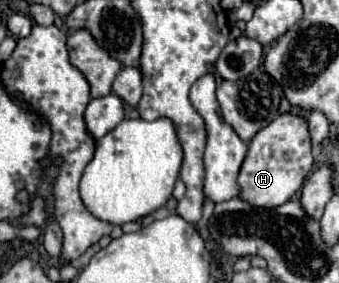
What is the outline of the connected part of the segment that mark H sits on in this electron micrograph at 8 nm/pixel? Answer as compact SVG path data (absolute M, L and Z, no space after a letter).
M281 113L275 121L271 121L267 127L263 127L249 143L247 157L239 169L239 197L255 207L277 207L291 199L291 195L297 193L297 189L303 185L305 175L313 167L313 155L311 155L311 141L309 141L309 129L307 121L291 115Z

